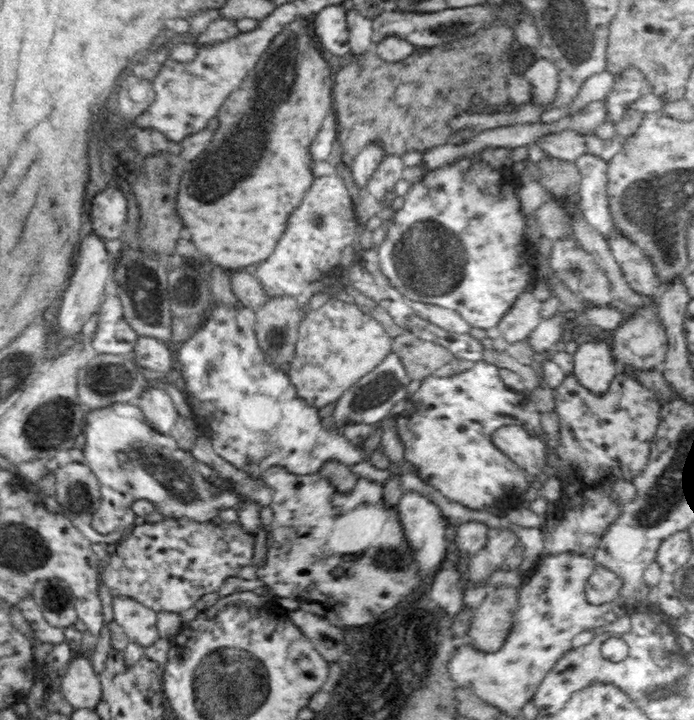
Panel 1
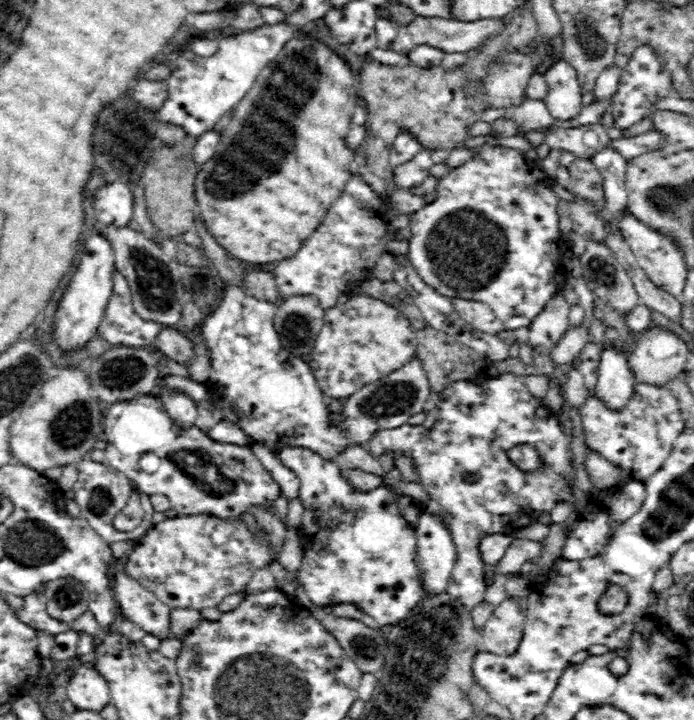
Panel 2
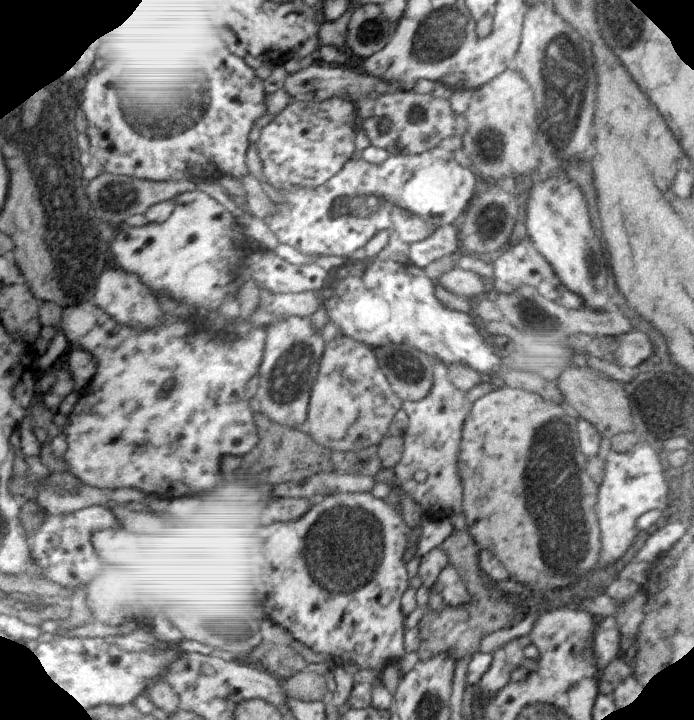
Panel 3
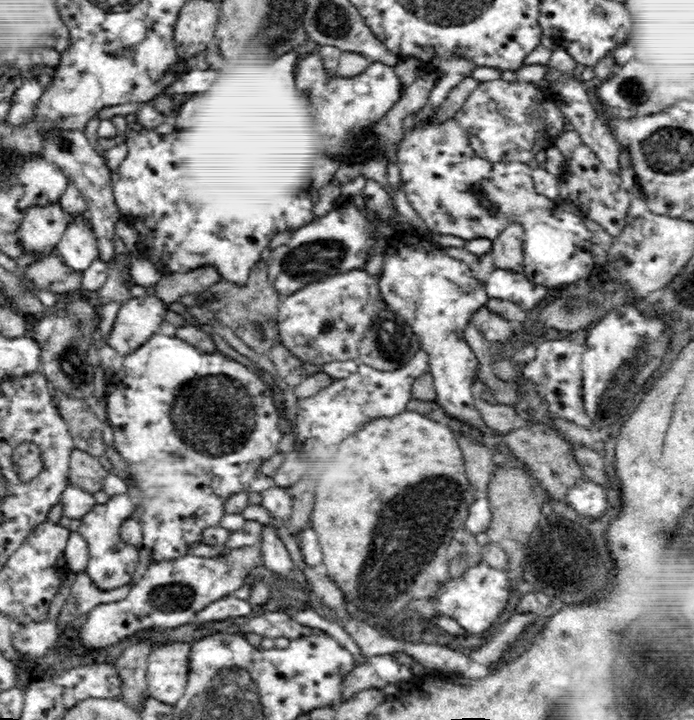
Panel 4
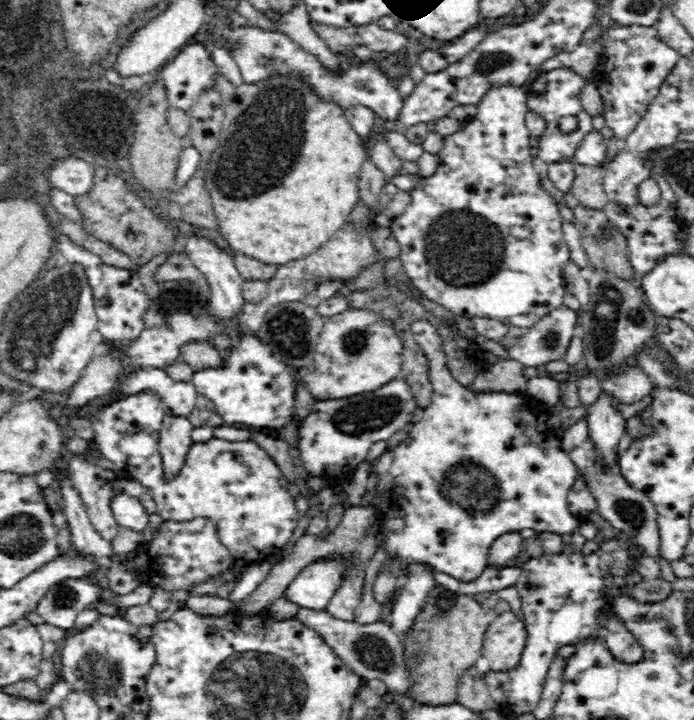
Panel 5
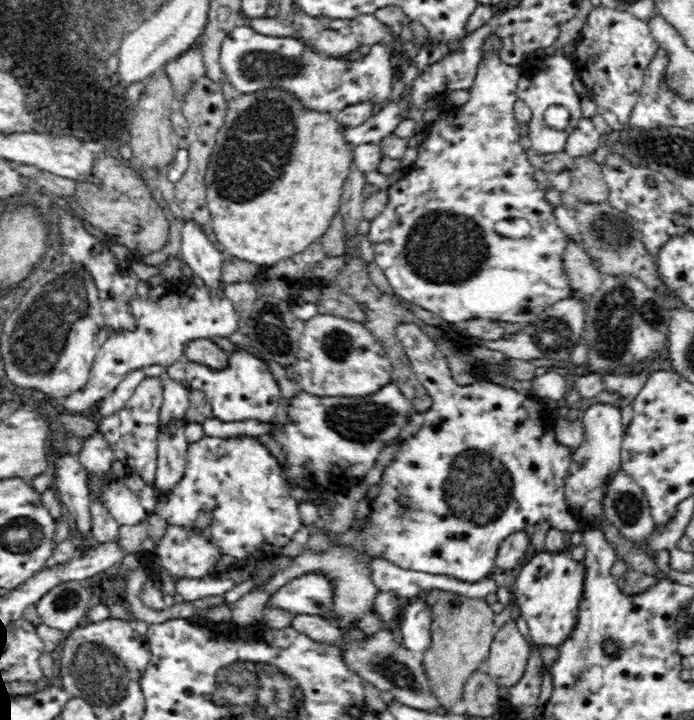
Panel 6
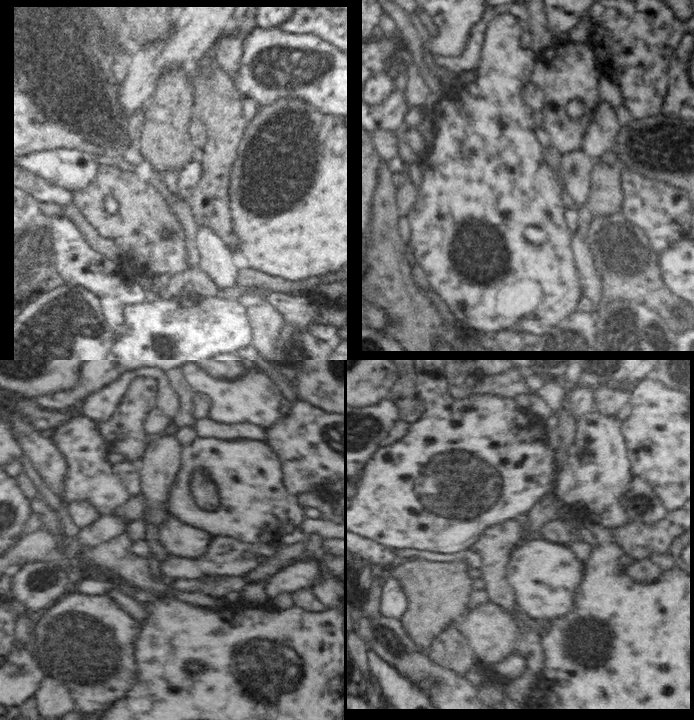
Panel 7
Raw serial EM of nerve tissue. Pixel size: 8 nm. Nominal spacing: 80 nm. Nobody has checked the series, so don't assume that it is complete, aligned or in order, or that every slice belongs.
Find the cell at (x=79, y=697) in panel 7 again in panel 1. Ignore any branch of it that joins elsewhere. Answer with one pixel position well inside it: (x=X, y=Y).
(x=134, y=697)

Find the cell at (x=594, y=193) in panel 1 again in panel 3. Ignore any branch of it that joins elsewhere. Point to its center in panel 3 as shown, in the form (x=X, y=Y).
(x=312, y=717)

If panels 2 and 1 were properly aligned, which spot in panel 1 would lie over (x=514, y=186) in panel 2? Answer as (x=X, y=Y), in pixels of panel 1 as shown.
(x=479, y=191)

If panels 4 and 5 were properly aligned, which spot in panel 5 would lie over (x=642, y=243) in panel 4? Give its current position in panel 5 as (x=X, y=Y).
(x=46, y=444)

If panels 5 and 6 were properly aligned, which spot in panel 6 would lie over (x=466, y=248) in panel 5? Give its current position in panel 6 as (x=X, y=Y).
(x=447, y=248)

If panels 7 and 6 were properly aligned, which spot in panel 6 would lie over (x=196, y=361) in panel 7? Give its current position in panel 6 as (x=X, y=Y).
(x=196, y=355)

